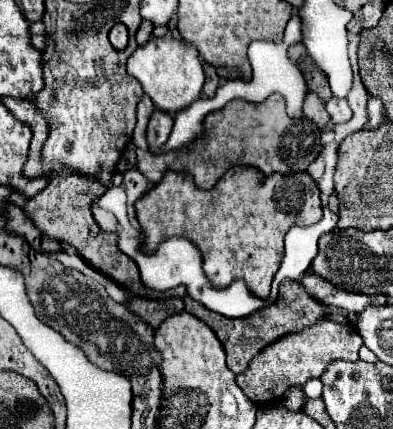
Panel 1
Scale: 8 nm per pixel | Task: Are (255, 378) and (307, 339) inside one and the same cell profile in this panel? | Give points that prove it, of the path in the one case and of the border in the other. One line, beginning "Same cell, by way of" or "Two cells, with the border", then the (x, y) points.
Same cell, by way of (266, 368), (302, 366)

